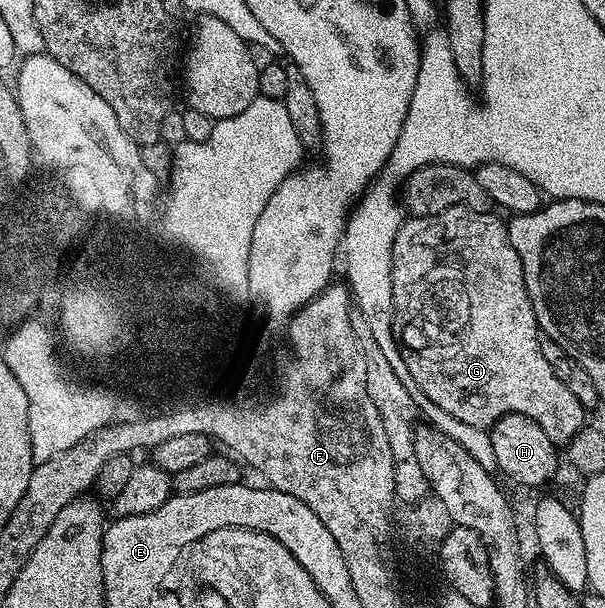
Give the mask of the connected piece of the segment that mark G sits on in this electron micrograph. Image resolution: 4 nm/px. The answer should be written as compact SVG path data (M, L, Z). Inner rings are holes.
M463 206L449 208L435 216L410 216L403 219L400 230L396 234L396 242L392 246L392 298L394 299L394 319L400 329L400 343L408 356L408 363L412 370L412 378L418 383L418 392L426 395L438 407L439 413L456 418L460 422L468 422L468 426L476 426L489 430L496 420L504 414L515 412L532 418L548 434L548 438L556 446L569 444L570 439L582 431L587 423L587 409L582 403L556 378L556 370L548 366L548 358L540 350L538 341L540 329L536 322L536 314L532 310L532 302L528 294L528 286L524 282L524 266L520 262L520 254L516 254L516 246L510 241L510 229L507 221L494 216L493 211L472 212Z

